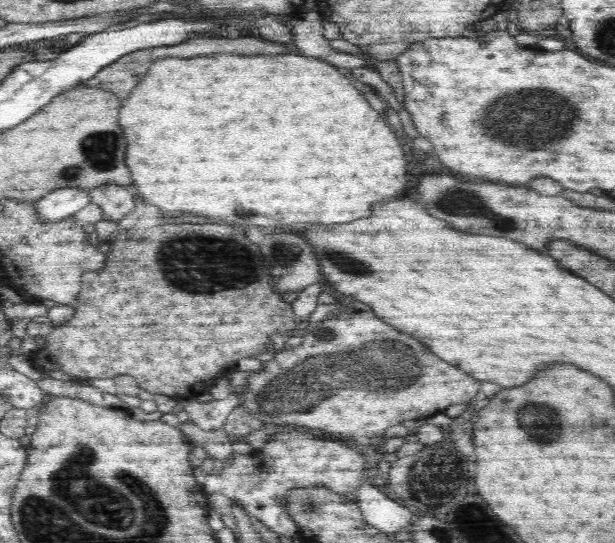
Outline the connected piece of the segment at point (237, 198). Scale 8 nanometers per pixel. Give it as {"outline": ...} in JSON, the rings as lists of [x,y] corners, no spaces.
{"outline":[[[215,54],[215,56],[197,56],[197,58],[179,58],[177,56],[167,56],[167,58],[159,58],[151,64],[151,68],[145,73],[144,80],[131,92],[129,98],[123,100],[122,108],[119,110],[118,125],[124,132],[124,138],[127,144],[127,158],[125,162],[129,166],[131,172],[132,184],[135,184],[138,194],[144,202],[149,202],[153,206],[157,206],[159,210],[167,212],[167,214],[195,214],[195,216],[203,216],[203,218],[211,218],[211,220],[223,220],[227,224],[235,224],[235,226],[273,226],[275,222],[283,222],[283,224],[293,224],[293,222],[301,222],[301,224],[343,224],[343,222],[353,222],[357,218],[367,218],[371,214],[373,204],[385,200],[385,198],[393,198],[399,192],[402,194],[408,189],[407,171],[405,166],[408,163],[408,157],[405,157],[406,148],[401,147],[401,142],[397,138],[397,134],[391,126],[386,122],[385,116],[375,111],[365,96],[351,84],[346,78],[345,71],[341,70],[324,60],[315,60],[315,58],[305,58],[299,54],[285,54],[285,56],[239,56],[239,54]]]}

